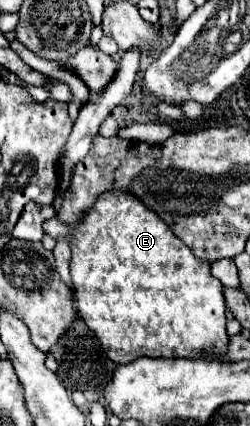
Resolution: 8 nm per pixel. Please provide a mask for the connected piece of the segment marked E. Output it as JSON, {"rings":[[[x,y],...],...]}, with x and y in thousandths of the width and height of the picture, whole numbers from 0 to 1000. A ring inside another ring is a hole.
{"rings":[[[452,444],[396,458],[356,495],[276,538],[236,509],[204,509],[172,523],[172,542],[212,561],[276,552],[284,613],[276,636],[292,655],[292,697],[316,739],[348,768],[404,800],[412,824],[468,857],[532,852],[564,829],[628,819],[676,833],[772,838],[788,824],[828,824],[828,843],[884,843],[908,815],[900,782],[900,697],[892,669],[844,646],[844,622],[804,617],[724,561],[676,542],[676,528],[596,486],[580,486],[508,444]]]}

